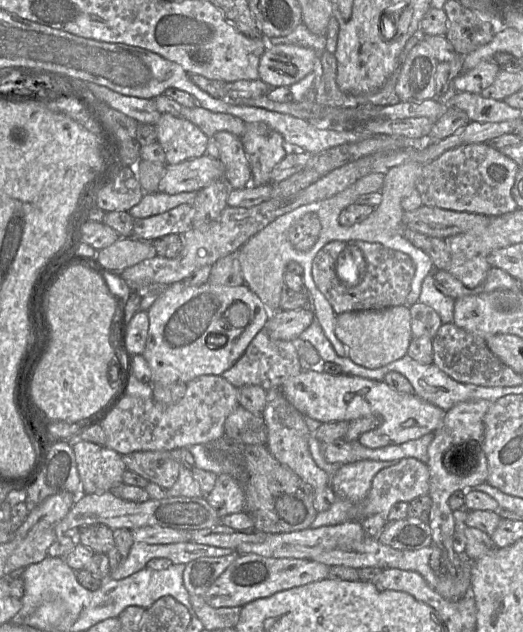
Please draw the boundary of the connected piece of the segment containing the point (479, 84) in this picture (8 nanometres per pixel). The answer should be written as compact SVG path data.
M483 60L474 68L463 71L453 79L457 92L471 92L481 94L481 91L490 86L496 78L500 68L493 60Z

